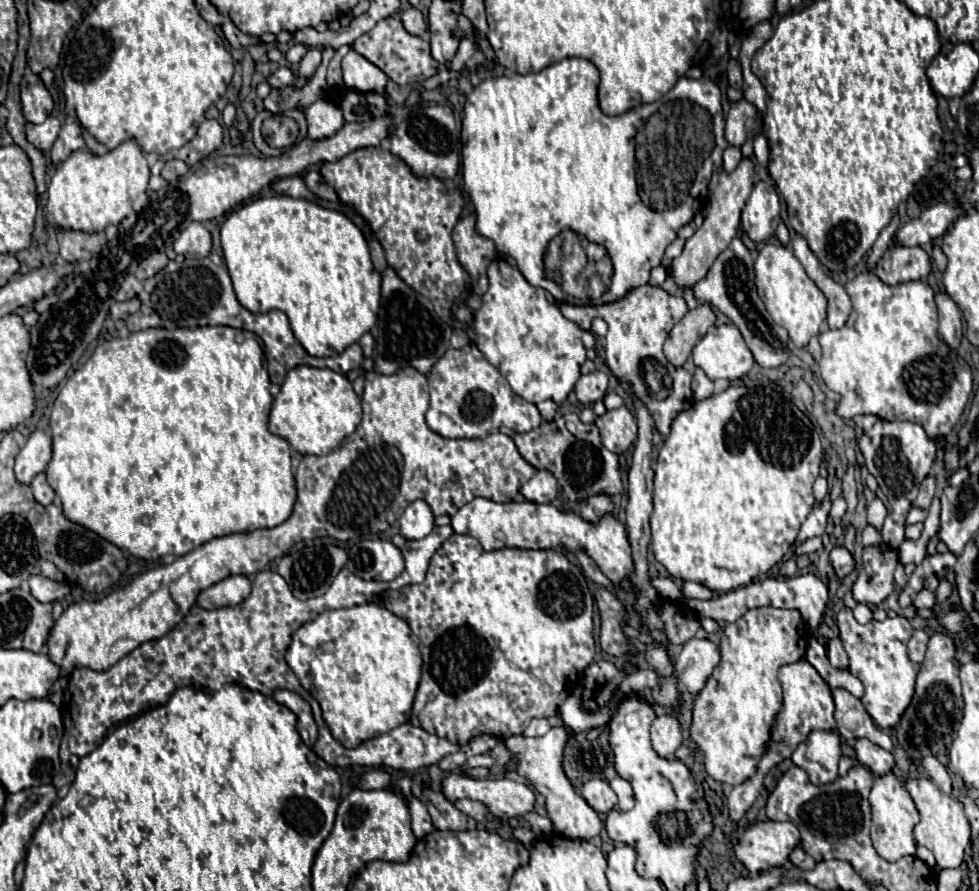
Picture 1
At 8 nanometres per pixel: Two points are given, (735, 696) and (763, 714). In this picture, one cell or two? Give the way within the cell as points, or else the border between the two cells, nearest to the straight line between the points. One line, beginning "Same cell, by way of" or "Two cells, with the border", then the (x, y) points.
Same cell, by way of (749, 705)

